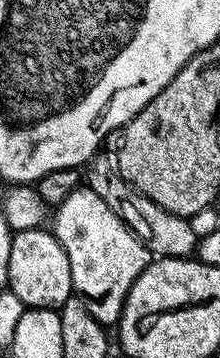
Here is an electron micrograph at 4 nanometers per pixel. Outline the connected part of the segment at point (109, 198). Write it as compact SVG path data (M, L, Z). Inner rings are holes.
M98 153L94 155L84 168L83 179L87 186L115 212L115 217L123 220L133 230L135 237L139 237L139 241L143 241L145 248L154 256L183 259L196 252L199 239L194 230L191 229L188 218L155 205L155 201L151 201L143 192L135 190L111 166L111 159L108 154Z

